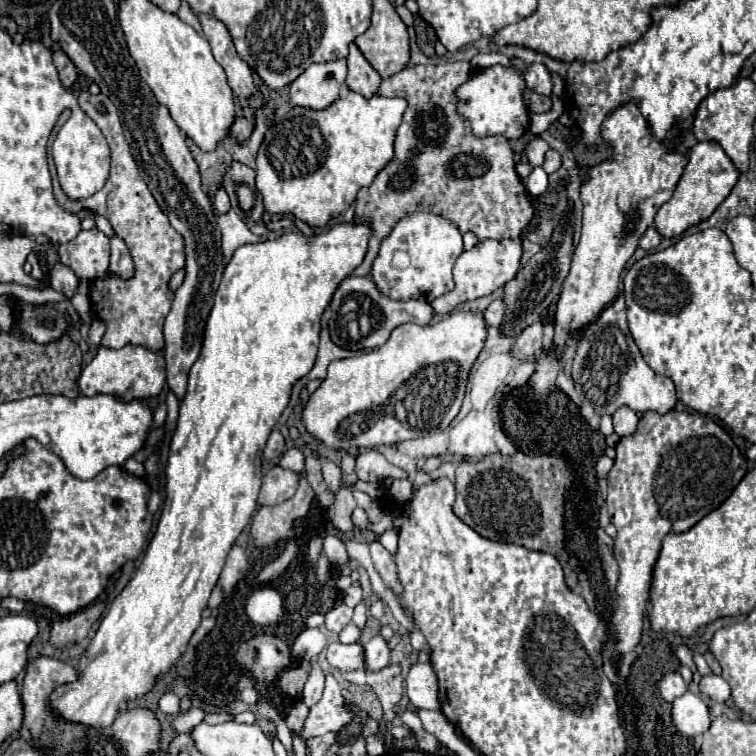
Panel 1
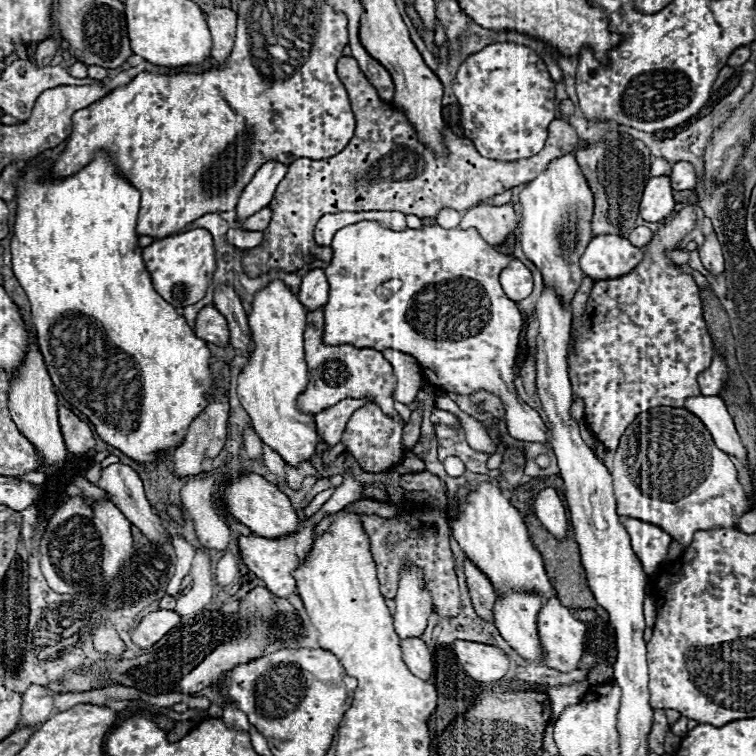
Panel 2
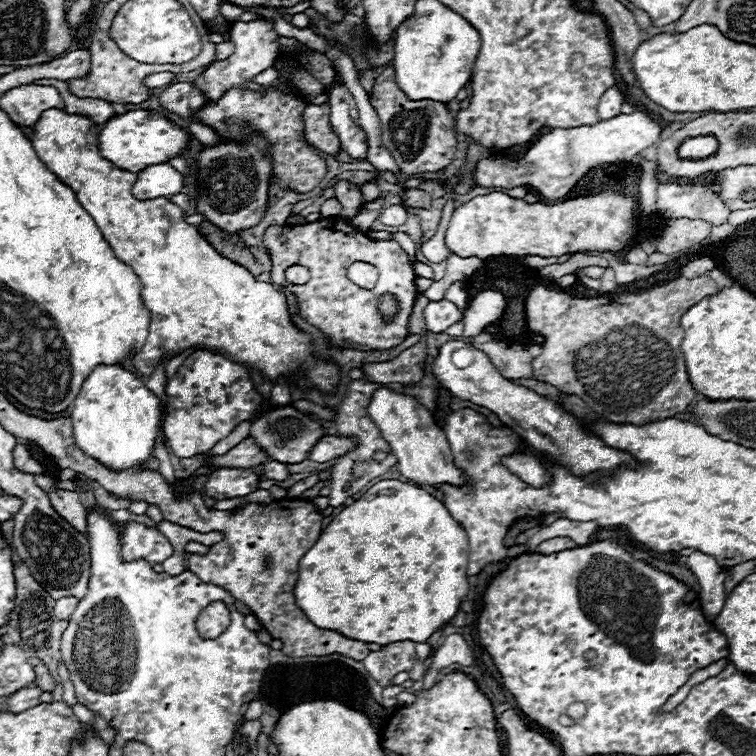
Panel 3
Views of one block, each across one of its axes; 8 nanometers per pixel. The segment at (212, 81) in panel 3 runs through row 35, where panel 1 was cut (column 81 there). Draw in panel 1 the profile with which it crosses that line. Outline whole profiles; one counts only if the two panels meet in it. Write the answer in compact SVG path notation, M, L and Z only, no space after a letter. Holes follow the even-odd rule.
M96 228L94 230L82 230L78 234L78 238L58 246L58 258L62 264L68 264L78 278L88 278L88 280L104 278L110 272L110 266L108 266L110 264L110 240Z

